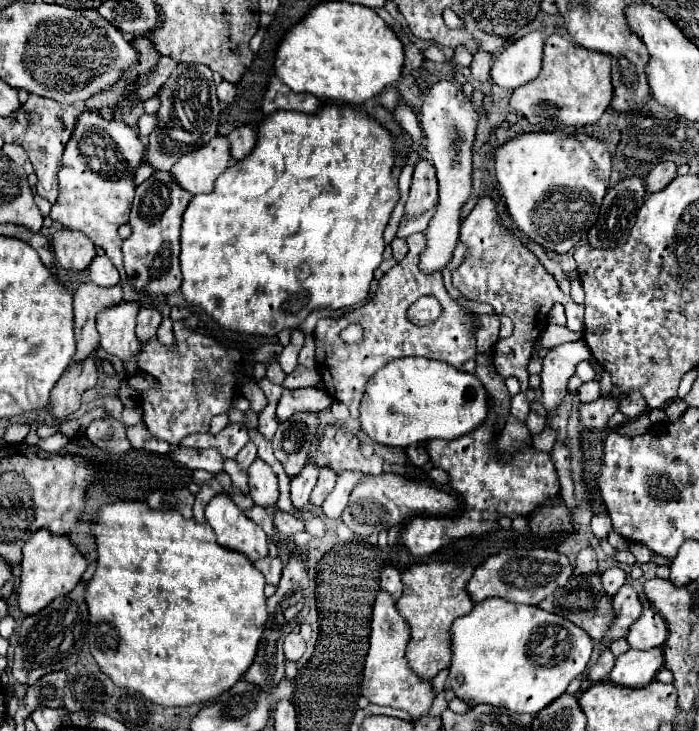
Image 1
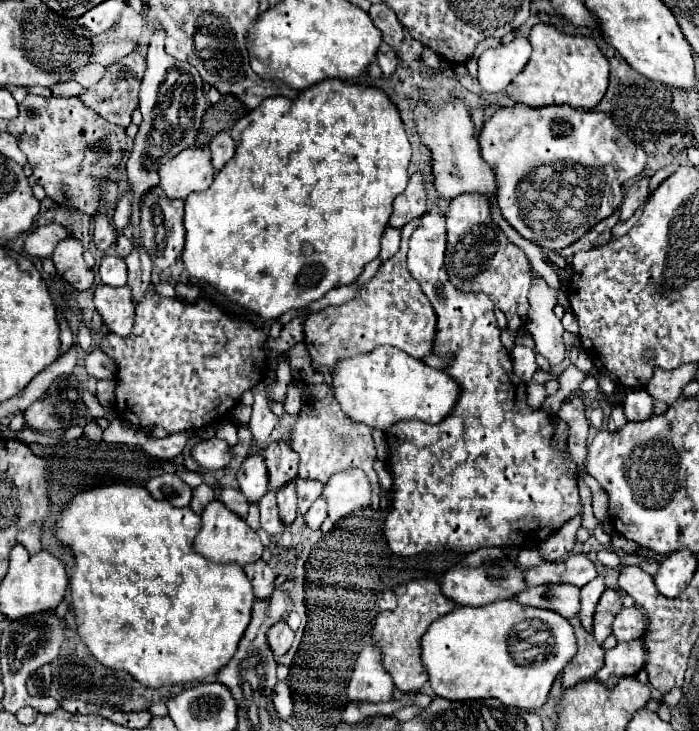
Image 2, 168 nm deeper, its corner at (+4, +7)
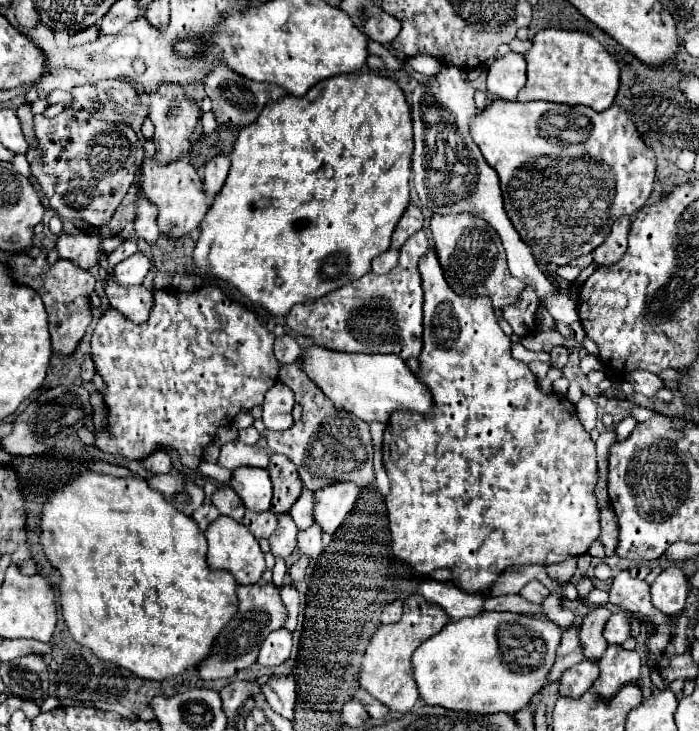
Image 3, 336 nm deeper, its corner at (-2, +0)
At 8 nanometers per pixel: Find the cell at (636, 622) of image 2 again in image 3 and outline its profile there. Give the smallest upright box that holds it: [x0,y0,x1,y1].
[603,613,631,645]

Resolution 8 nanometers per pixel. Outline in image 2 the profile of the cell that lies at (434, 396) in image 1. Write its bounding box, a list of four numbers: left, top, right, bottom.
[333,346,461,432]

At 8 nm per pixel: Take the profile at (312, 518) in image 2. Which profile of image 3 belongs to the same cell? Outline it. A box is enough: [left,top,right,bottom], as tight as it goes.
[297,525,323,561]

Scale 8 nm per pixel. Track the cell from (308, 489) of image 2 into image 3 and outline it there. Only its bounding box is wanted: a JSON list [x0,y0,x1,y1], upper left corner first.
[289,489,313,531]

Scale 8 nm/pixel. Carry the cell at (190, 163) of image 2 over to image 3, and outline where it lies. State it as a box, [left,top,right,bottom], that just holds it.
[137,157,207,241]

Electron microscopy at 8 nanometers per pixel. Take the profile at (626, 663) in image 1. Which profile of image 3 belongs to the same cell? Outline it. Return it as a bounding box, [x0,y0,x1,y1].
[593,645,641,699]

